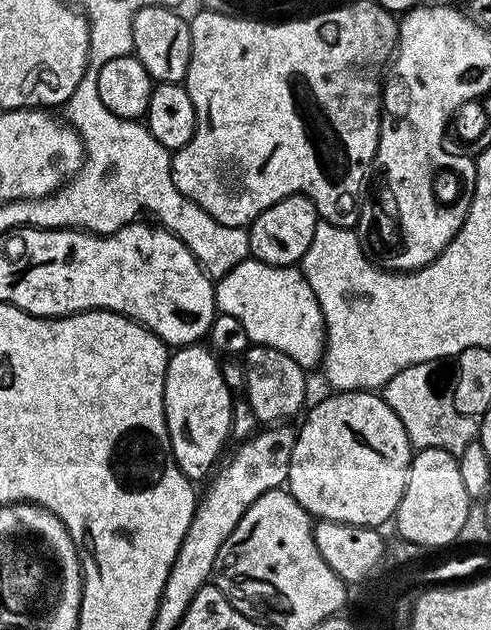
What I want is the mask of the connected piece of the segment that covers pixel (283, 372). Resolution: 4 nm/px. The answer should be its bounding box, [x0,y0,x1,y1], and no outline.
[243,344,307,424]

